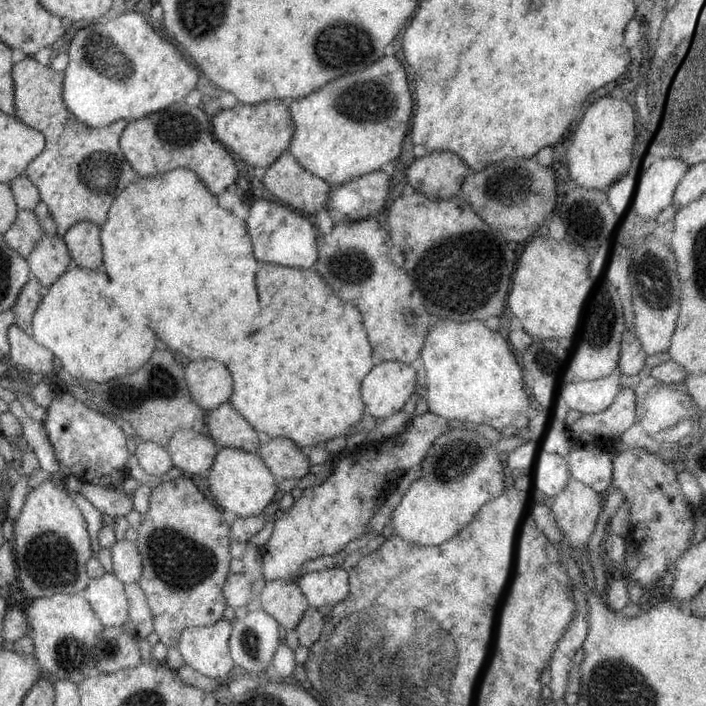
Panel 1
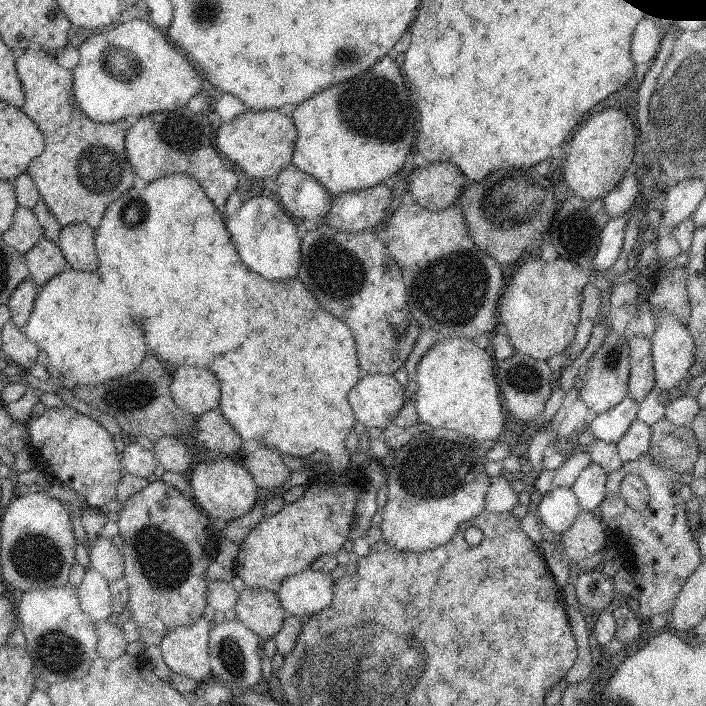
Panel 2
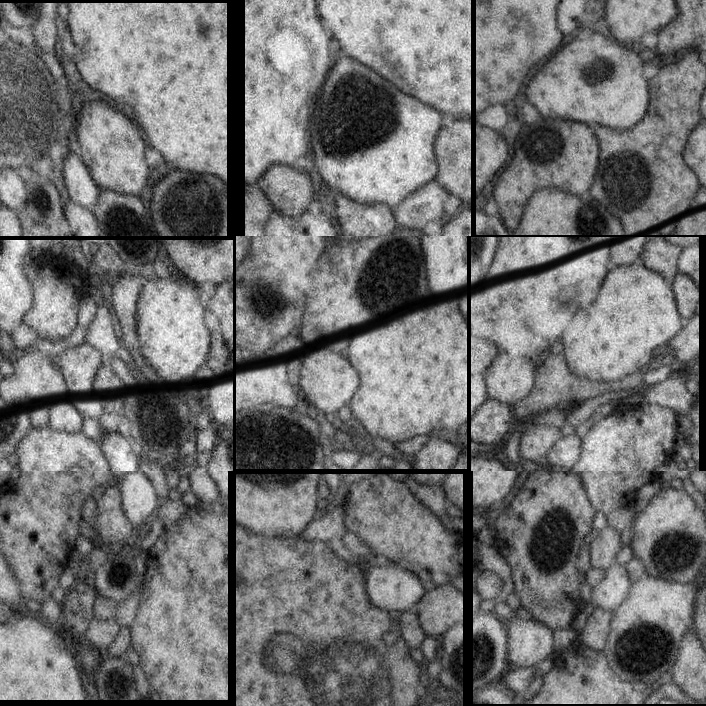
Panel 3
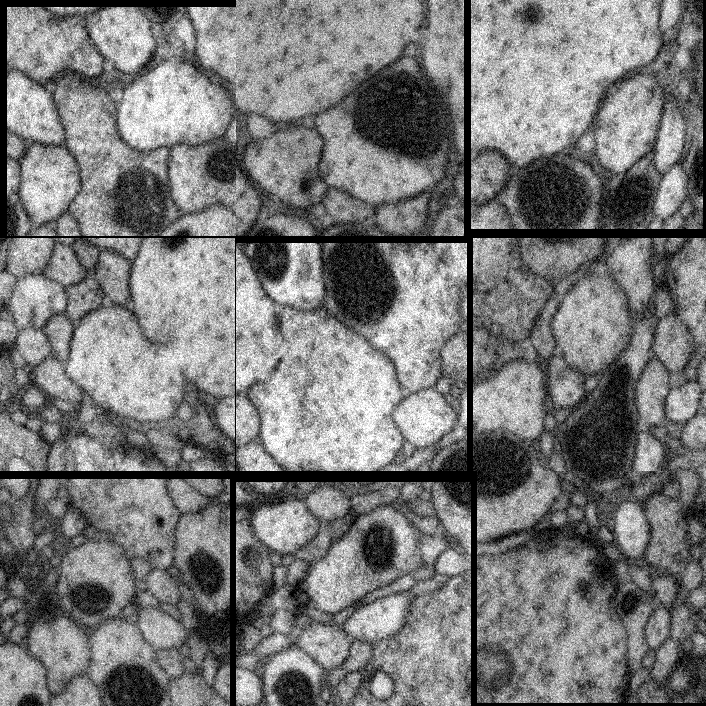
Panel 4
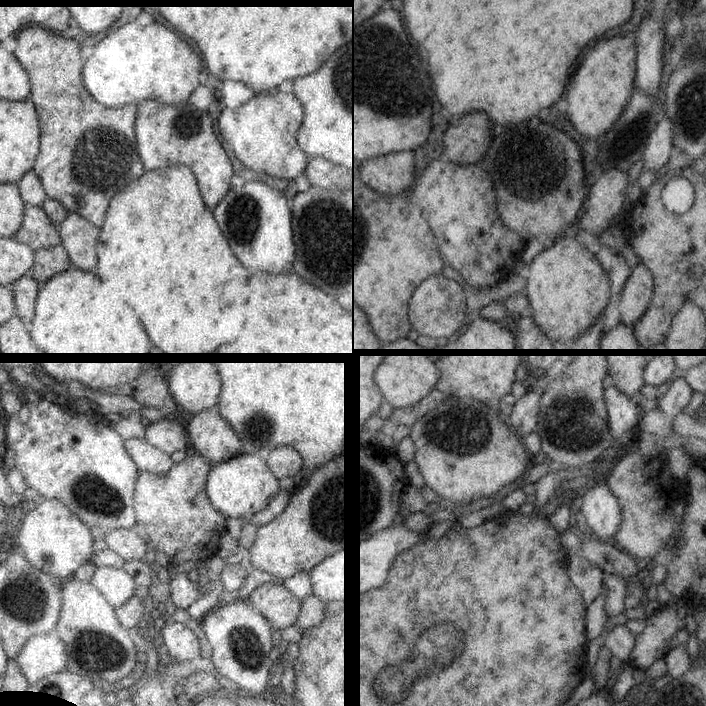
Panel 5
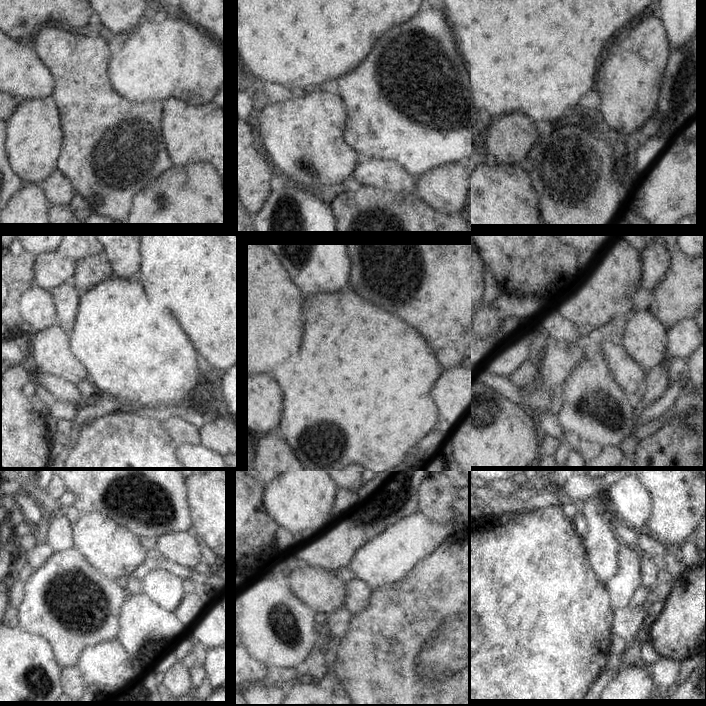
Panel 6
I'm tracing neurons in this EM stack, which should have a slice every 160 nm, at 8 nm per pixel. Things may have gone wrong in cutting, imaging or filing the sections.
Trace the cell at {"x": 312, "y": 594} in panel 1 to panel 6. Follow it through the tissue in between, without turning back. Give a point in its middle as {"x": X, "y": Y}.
{"x": 385, "y": 561}

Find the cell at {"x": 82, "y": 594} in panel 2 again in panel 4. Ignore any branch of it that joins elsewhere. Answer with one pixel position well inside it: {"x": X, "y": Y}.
{"x": 163, "y": 632}

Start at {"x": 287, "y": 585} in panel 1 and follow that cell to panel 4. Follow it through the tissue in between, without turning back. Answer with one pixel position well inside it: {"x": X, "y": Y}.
{"x": 326, "y": 644}

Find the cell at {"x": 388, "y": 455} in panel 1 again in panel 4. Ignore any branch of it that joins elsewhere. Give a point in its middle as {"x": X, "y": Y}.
{"x": 381, "y": 546}

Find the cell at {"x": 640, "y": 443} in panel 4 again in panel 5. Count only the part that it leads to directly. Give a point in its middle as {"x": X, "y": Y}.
{"x": 623, "y": 415}

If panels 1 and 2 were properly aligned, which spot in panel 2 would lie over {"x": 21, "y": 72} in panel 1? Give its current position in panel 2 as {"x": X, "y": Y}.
{"x": 26, "y": 66}

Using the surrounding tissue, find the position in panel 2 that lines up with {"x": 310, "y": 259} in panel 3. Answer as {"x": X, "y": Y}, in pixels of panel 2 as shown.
{"x": 410, "y": 248}

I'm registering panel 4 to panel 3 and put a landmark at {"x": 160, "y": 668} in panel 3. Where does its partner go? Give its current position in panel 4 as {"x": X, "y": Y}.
{"x": 606, "y": 682}

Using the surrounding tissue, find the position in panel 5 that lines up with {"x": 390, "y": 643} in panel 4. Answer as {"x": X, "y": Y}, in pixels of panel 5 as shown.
{"x": 337, "y": 601}

